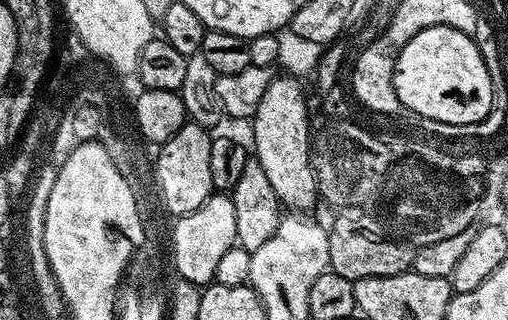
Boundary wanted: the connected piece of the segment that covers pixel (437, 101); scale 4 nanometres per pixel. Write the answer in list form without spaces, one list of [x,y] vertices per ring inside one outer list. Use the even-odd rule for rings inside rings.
[[[443,25],[411,37],[393,67],[393,88],[402,108],[449,125],[483,121],[491,113],[492,83],[478,44],[474,36]]]

